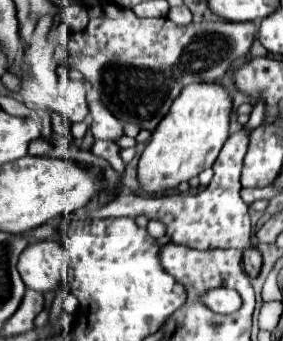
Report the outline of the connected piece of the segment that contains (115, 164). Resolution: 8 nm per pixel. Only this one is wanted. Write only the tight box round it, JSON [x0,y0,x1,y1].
[92,141,124,175]

